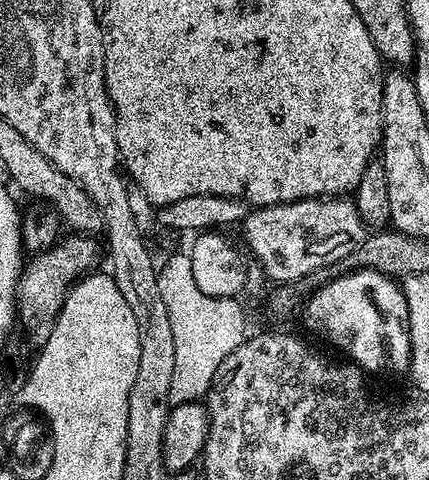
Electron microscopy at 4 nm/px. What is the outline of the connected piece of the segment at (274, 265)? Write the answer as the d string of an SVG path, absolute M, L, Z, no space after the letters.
M348 196L308 197L282 205L263 205L250 208L245 220L239 226L245 236L245 245L253 252L252 260L263 267L266 278L273 283L301 283L313 272L351 254L367 236L367 226L356 205Z

